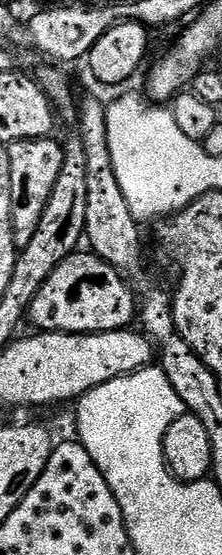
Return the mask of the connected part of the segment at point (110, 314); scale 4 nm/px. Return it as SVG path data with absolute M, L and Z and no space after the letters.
M79 251L64 259L64 263L52 271L44 287L40 287L28 310L29 324L34 324L35 330L59 333L107 333L127 328L133 317L135 320L133 289L92 251Z

